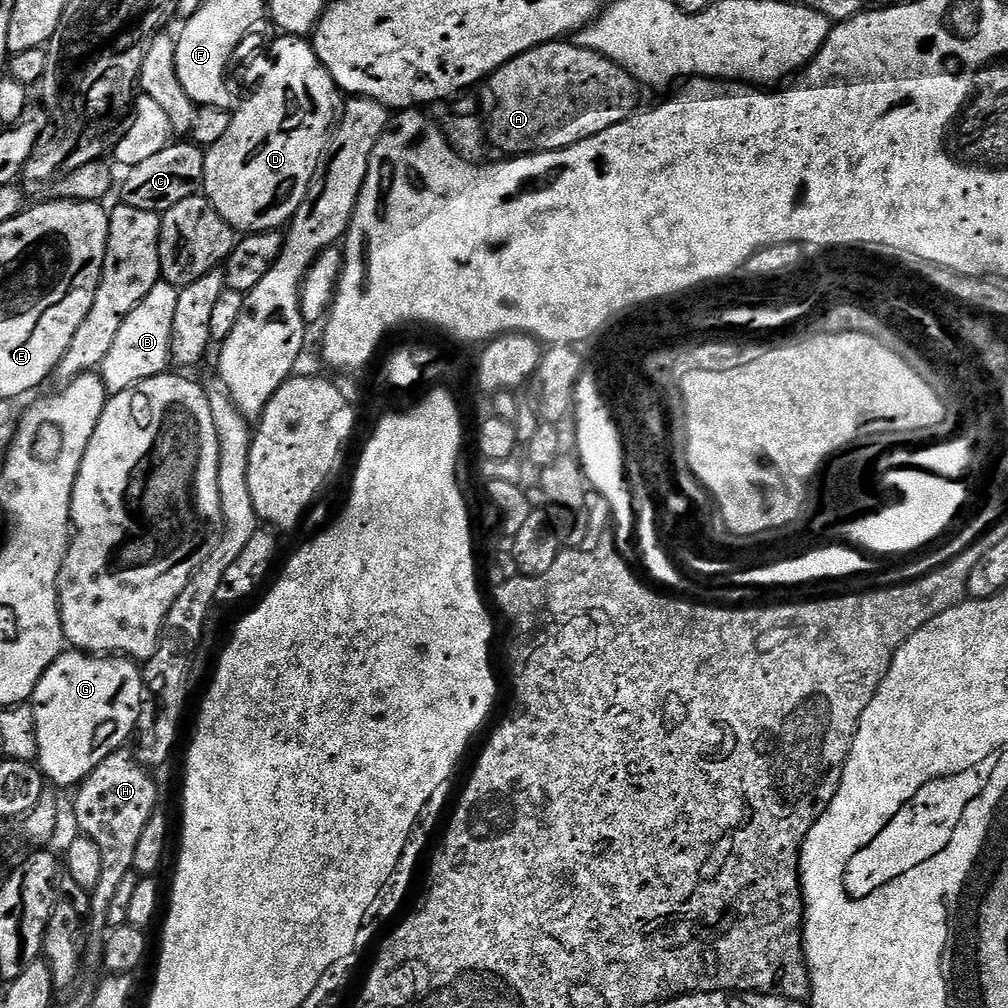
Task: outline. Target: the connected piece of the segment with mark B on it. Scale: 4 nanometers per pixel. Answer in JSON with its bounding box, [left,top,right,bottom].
[98,282,178,394]

